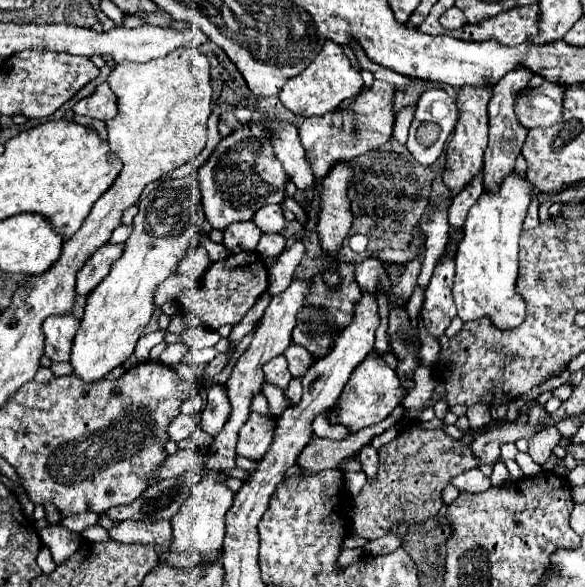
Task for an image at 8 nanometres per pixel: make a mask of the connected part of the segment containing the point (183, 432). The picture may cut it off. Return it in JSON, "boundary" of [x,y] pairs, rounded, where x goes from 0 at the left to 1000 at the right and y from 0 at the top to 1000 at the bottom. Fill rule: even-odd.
{"boundary":[[[304,705],[297,712],[297,719],[287,726],[287,743],[297,753],[318,750],[328,736],[332,736],[332,716],[328,716],[328,709],[318,709],[318,705]]]}

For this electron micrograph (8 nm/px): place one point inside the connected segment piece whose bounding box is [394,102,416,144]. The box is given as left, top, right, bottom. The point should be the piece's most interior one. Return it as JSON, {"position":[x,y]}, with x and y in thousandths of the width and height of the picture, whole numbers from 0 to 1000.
{"position":[689,204]}

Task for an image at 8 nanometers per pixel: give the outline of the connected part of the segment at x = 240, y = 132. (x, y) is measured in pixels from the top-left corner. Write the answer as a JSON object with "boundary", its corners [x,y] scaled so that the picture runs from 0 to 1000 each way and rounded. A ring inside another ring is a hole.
{"boundary":[[[427,204],[424,211],[407,211],[393,232],[373,242],[352,279],[338,290],[338,307],[352,375],[362,388],[383,395],[400,378],[431,375],[448,351],[479,348],[489,337],[489,313],[496,303],[482,296],[479,273],[468,262],[462,218],[451,215],[451,208]]]}

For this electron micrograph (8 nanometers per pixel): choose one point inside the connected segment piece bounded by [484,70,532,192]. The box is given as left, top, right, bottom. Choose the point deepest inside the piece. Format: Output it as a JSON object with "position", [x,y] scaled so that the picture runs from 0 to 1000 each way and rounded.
{"position":[867,230]}

